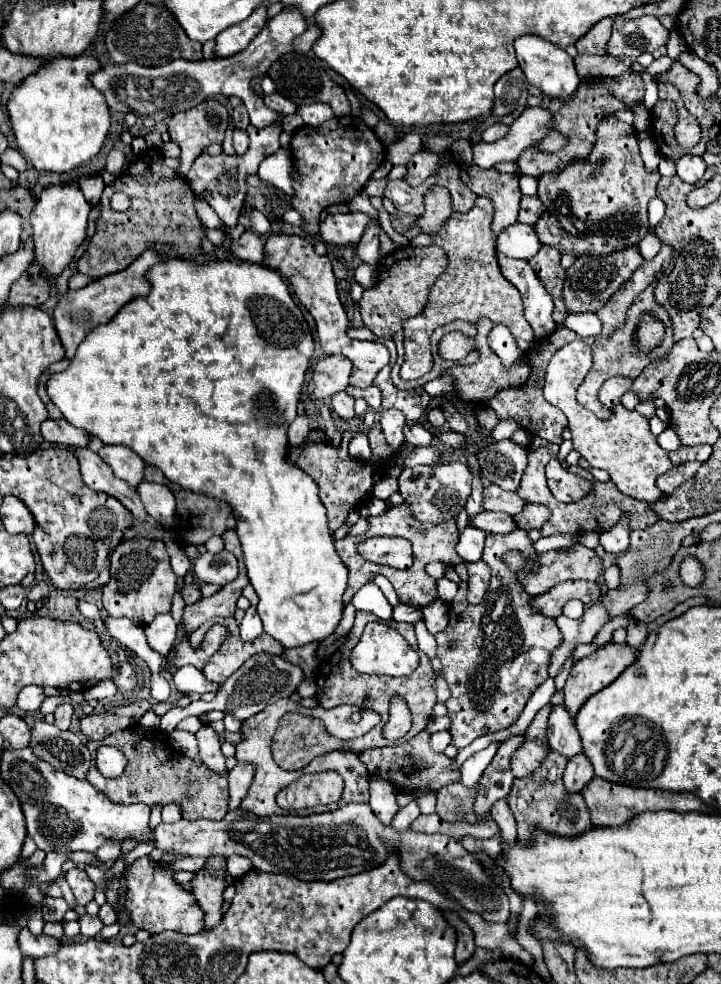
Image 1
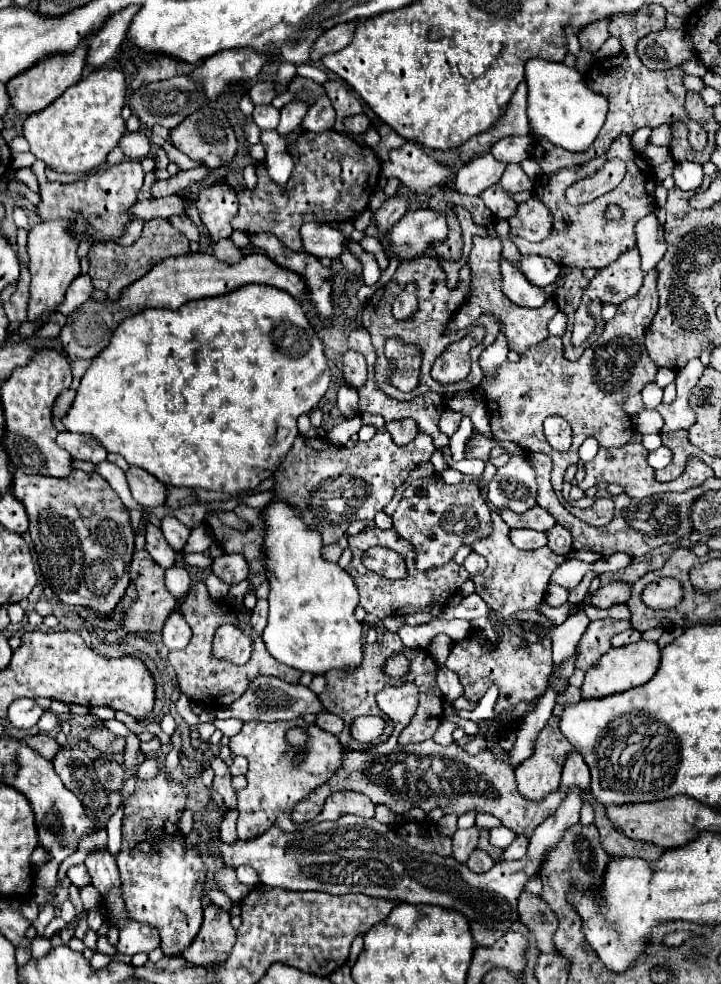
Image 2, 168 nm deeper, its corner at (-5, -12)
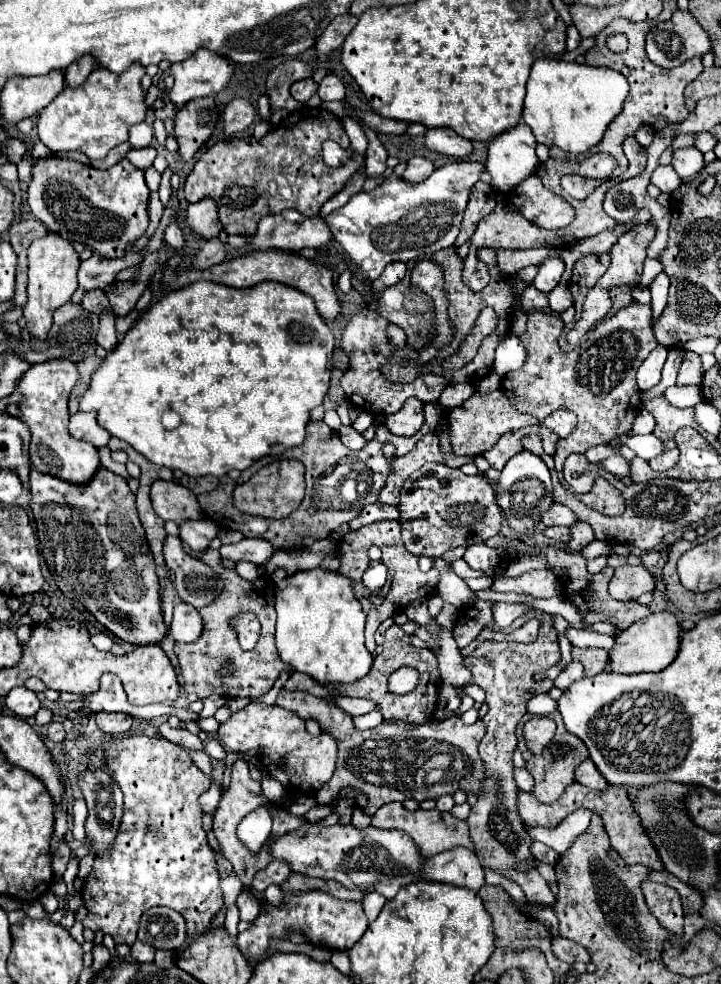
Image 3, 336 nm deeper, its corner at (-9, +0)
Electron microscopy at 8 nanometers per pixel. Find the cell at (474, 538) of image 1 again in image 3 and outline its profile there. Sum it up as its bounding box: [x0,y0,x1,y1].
[464,543,498,571]

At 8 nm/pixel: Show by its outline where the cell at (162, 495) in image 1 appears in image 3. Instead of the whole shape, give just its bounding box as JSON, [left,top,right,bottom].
[180,519,218,551]

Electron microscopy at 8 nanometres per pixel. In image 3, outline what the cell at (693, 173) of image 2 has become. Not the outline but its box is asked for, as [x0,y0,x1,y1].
[672,147,704,179]

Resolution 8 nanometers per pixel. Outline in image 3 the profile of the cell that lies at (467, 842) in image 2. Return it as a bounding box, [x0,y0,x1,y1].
[422,847,484,891]

